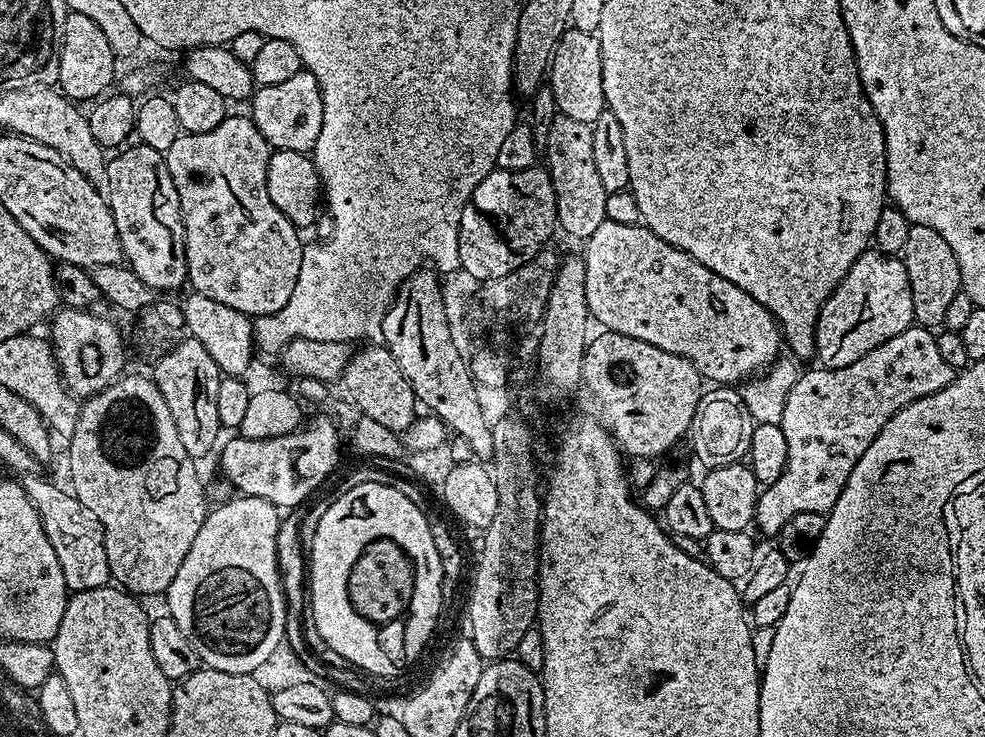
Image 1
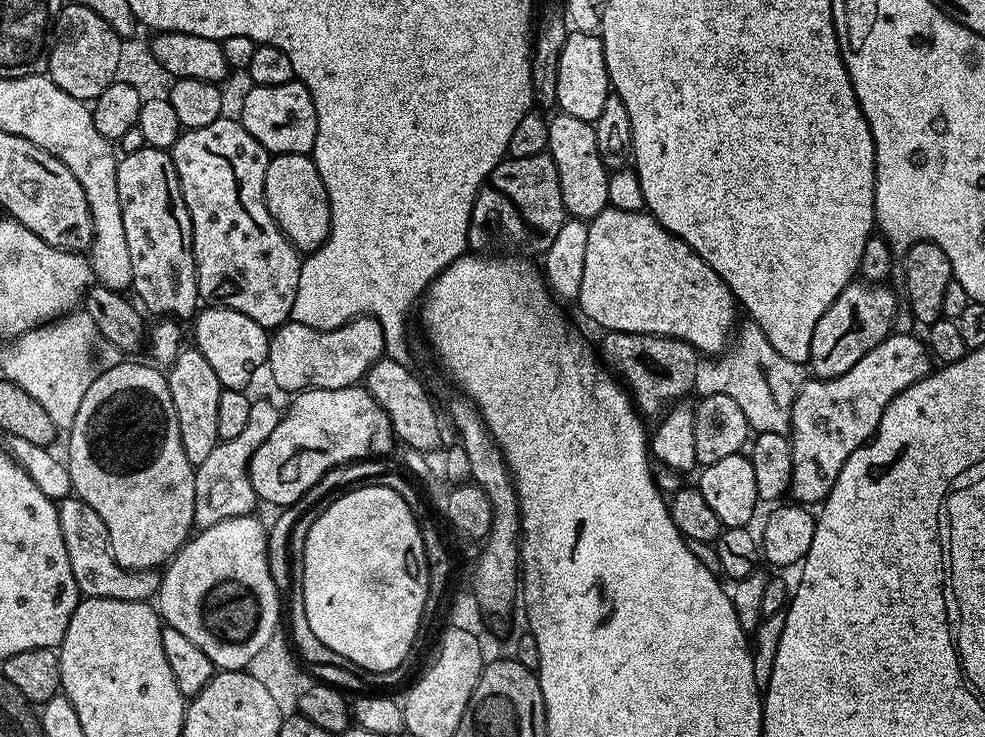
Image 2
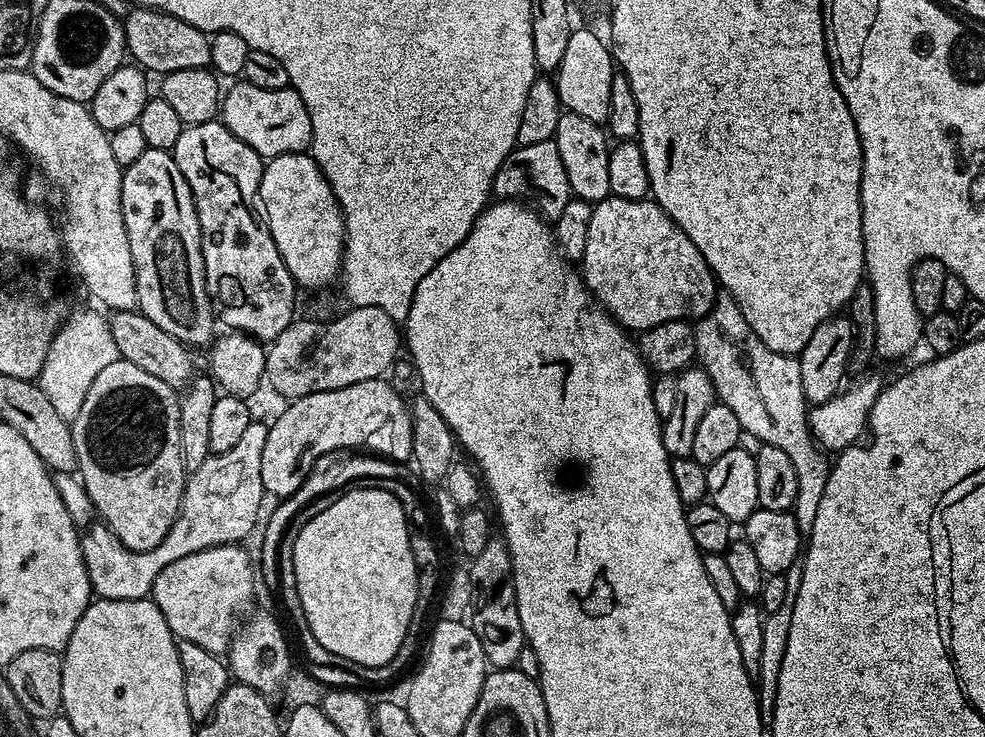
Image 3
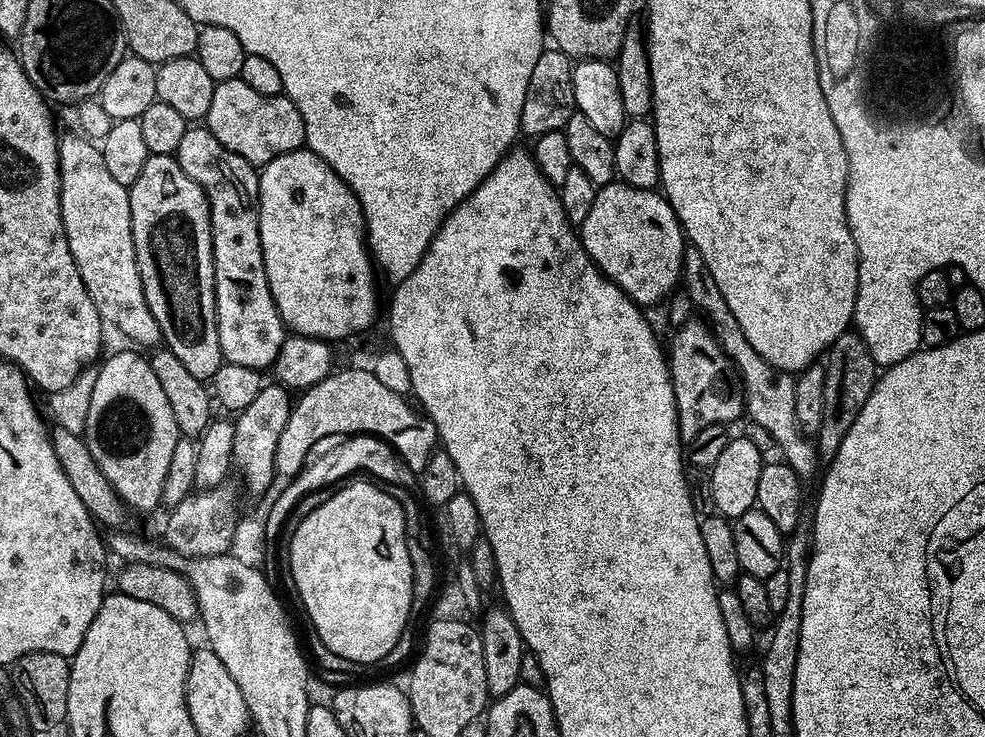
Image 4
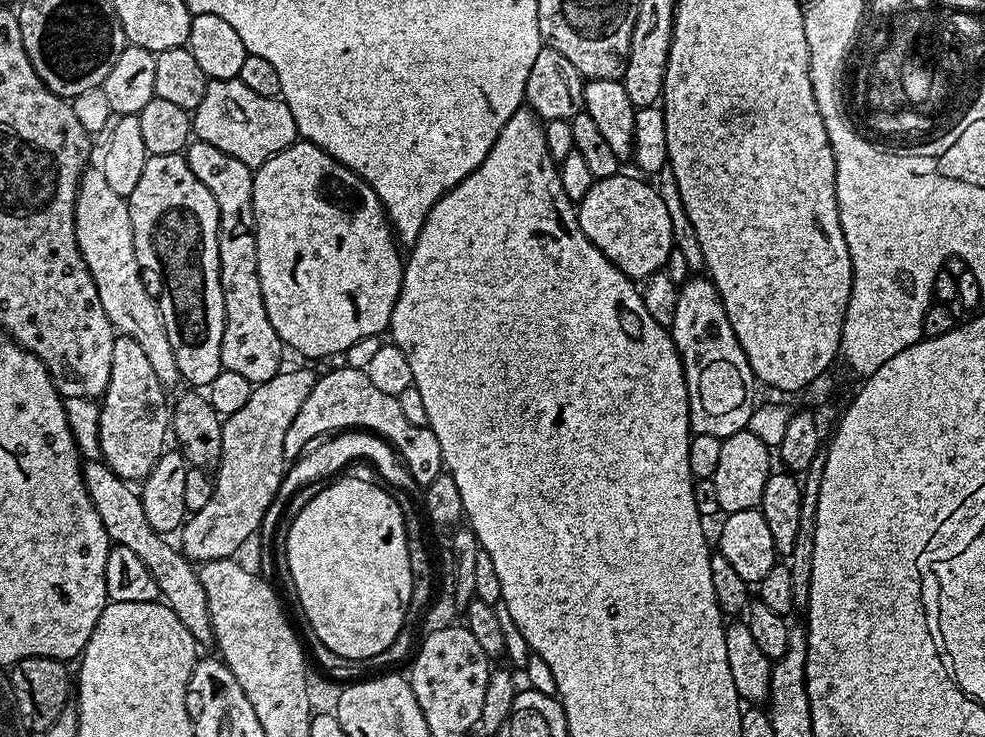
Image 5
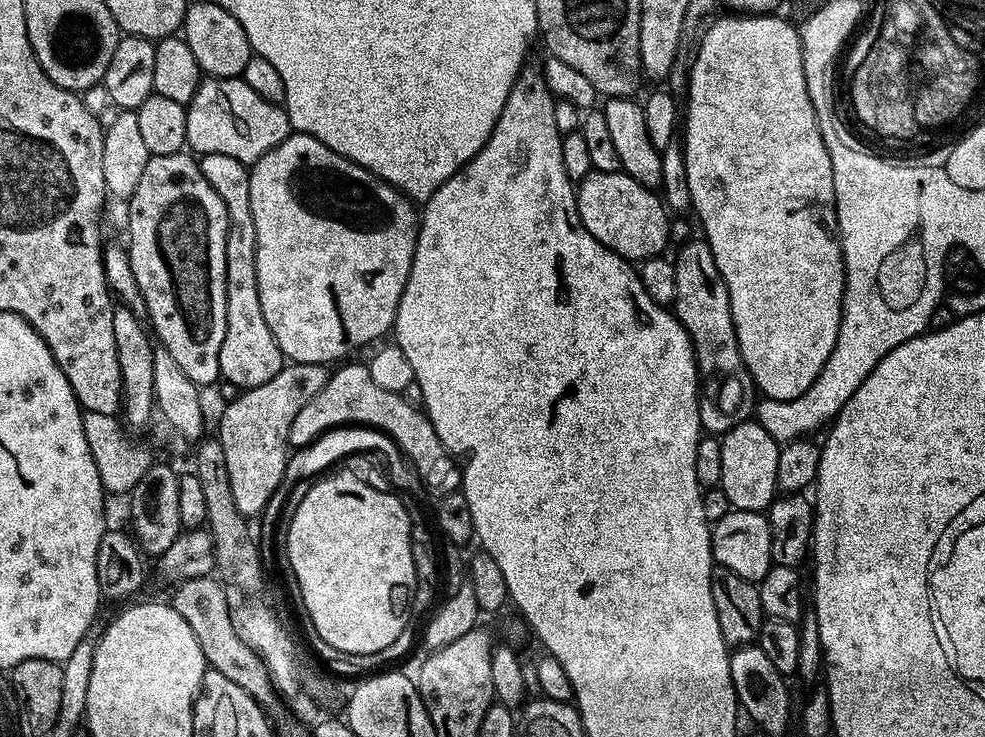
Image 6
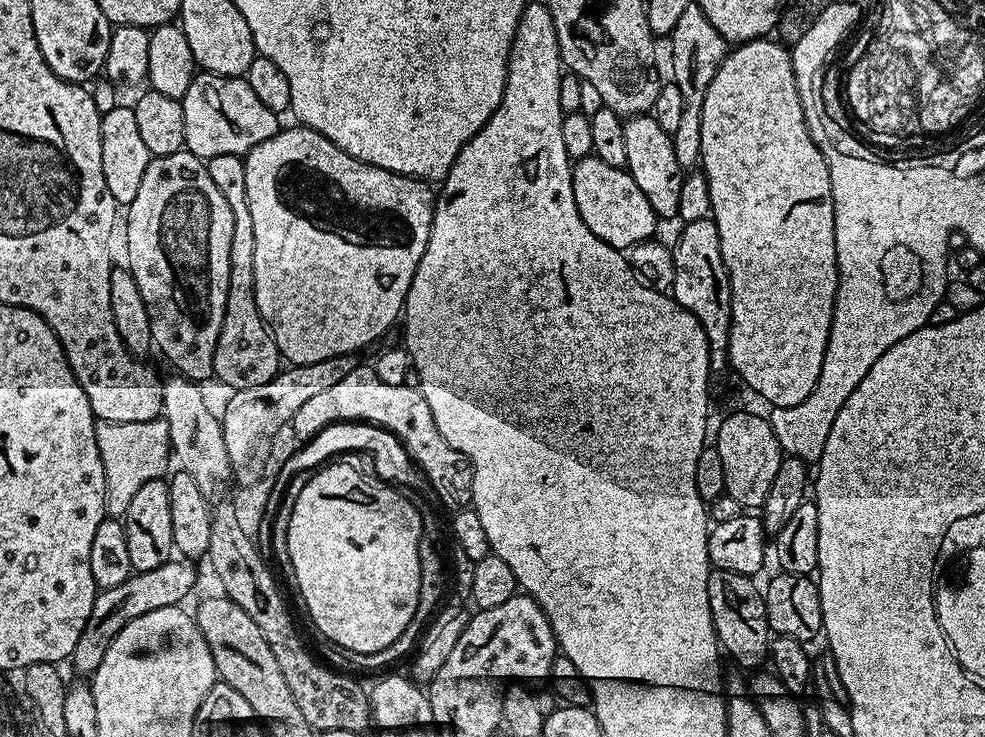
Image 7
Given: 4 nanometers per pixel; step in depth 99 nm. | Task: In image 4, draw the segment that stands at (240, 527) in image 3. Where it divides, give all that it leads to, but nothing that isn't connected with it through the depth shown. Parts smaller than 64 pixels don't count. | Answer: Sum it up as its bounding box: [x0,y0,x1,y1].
[163,482,238,557]

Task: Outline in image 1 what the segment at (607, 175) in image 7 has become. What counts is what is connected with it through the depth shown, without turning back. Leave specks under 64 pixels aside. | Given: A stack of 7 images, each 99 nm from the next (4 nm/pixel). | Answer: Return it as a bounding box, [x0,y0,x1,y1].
[583,220,782,386]

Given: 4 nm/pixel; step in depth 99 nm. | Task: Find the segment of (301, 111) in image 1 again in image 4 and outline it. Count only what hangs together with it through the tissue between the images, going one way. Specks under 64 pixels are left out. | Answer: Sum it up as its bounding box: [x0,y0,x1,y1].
[206,78,305,166]

